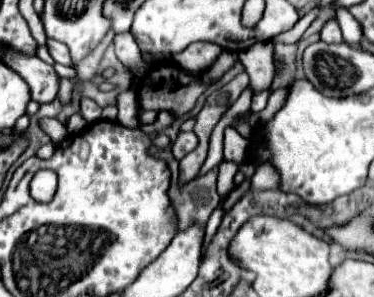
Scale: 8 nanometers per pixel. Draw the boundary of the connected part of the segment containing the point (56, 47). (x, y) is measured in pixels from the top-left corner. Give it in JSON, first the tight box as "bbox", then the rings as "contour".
{"bbox":[47,40,73,66],"contour":[[[47,40],[47,48],[49,48],[49,54],[53,56],[55,62],[65,64],[65,66],[73,66],[71,56],[69,56],[69,50],[67,50],[65,44],[61,44],[61,42],[57,42],[57,40]]]}

